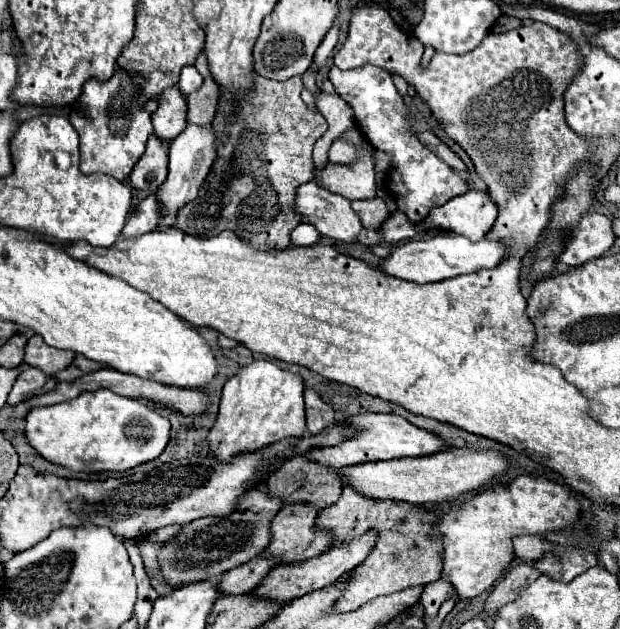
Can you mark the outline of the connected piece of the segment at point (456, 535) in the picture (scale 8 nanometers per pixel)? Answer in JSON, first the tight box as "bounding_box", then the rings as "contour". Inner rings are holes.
{"bounding_box":[440,475,578,597],"contour":[[[520,475],[508,487],[494,487],[466,499],[460,507],[442,513],[440,533],[444,537],[444,569],[442,573],[458,589],[460,597],[476,597],[504,573],[512,561],[512,537],[542,535],[560,531],[578,517],[578,501],[564,485],[546,479]]]}

